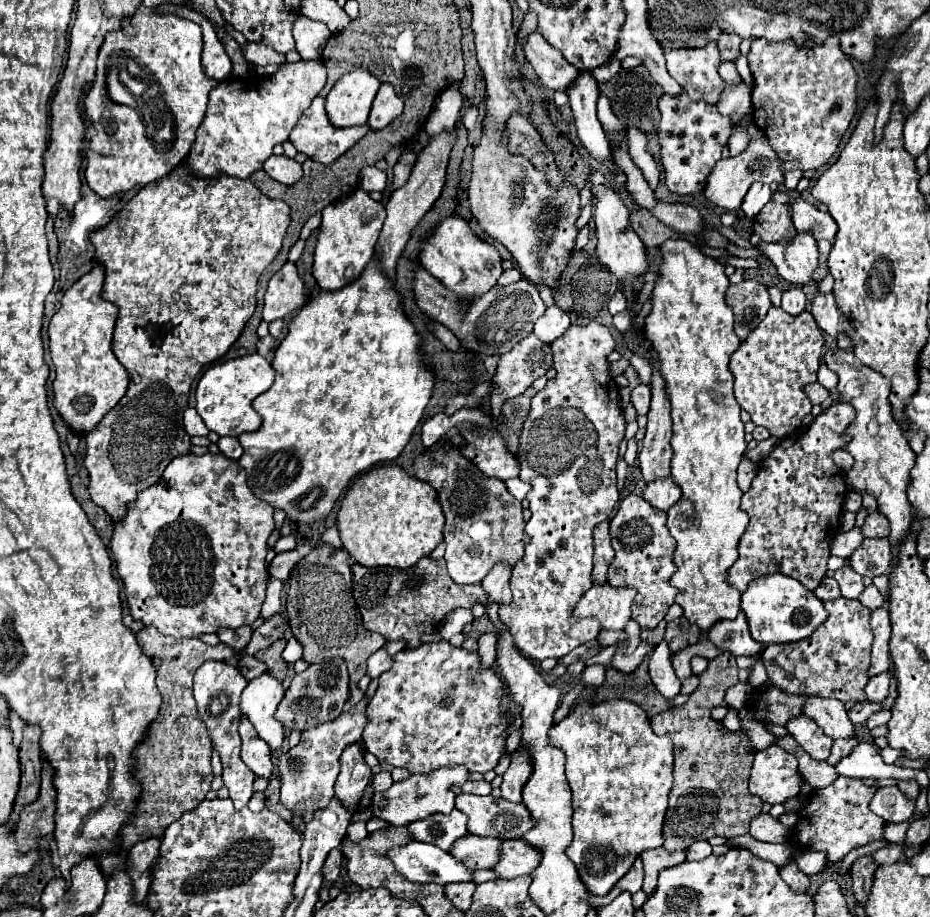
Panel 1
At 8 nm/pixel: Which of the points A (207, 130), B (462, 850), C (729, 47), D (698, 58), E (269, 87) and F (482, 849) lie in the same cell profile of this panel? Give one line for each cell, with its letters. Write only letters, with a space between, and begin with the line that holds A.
A E
B F
C
D

